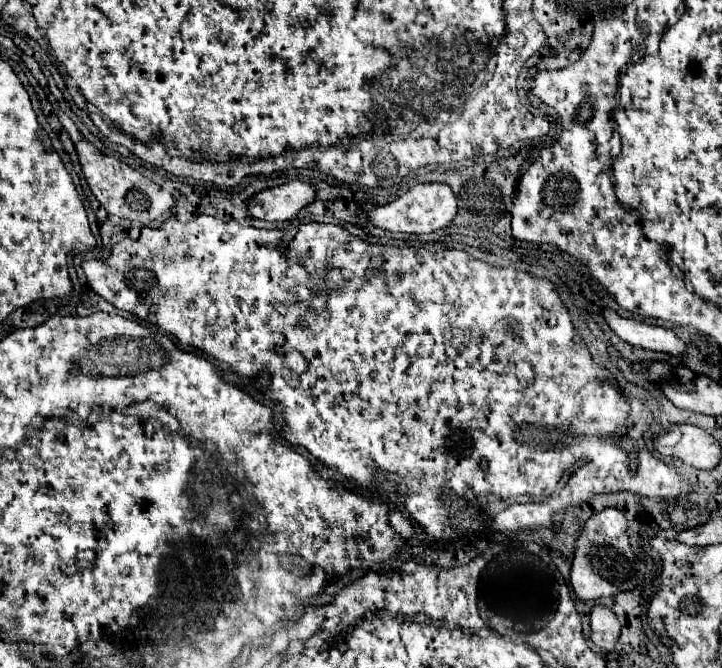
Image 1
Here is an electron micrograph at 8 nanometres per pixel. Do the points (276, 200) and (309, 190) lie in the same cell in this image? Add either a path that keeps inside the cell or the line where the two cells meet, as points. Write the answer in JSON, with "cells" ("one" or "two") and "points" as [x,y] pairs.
{"cells":"one","points":[[279,205]]}

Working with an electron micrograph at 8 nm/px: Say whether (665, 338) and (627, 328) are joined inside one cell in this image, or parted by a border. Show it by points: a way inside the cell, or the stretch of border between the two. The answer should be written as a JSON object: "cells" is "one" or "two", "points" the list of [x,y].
{"cells":"one","points":[[646,335]]}

